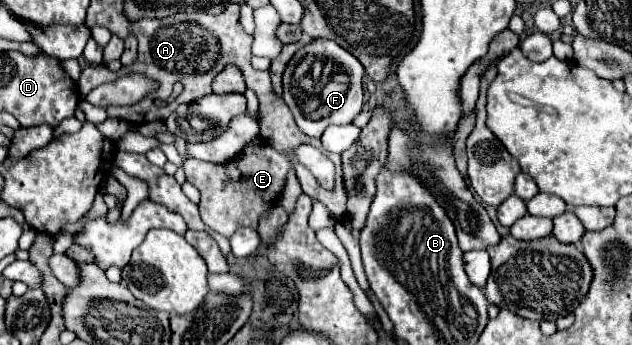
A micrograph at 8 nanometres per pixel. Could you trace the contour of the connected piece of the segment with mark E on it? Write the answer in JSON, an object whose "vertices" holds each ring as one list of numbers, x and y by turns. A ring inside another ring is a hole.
{"vertices":[[176,136,176,150,184,158,184,172,186,180,192,182,200,190,200,216,206,226,216,230,218,234,230,238,240,226,258,228,258,222,264,214,270,212,274,200,280,198,286,186,286,174,294,170,294,162,304,164,310,168,318,184,326,190,334,190,334,164,332,160,314,146,302,144,296,150,278,152,274,146,260,142,260,144,246,144,238,156,234,156,226,164,202,162,186,154,188,142]]}

